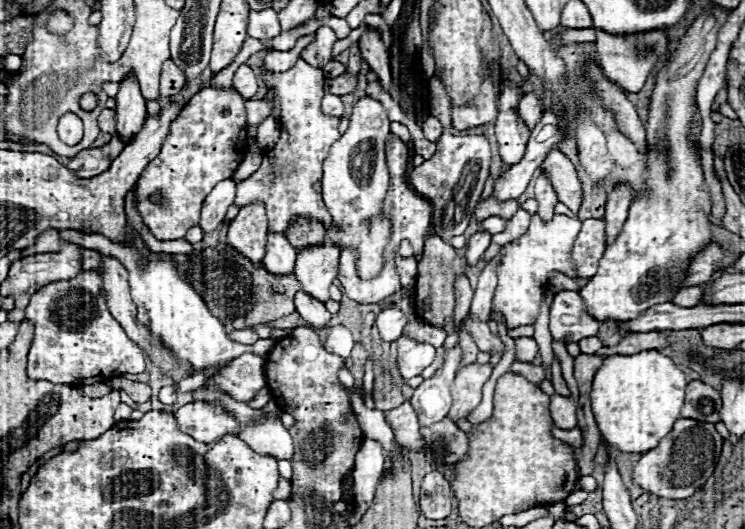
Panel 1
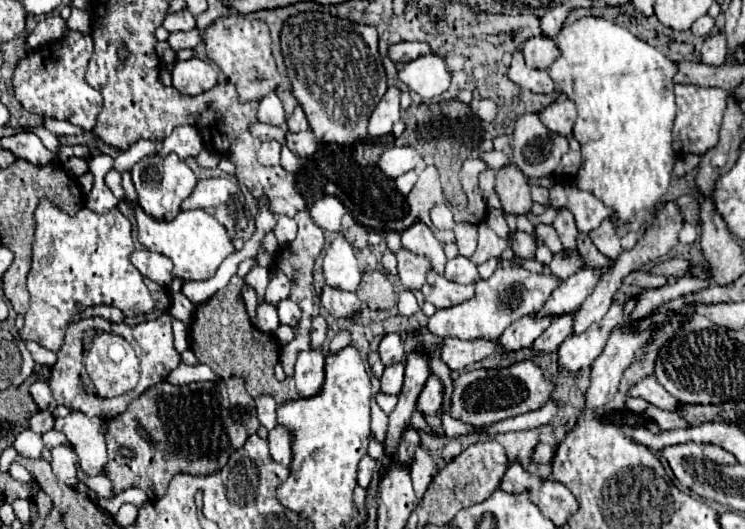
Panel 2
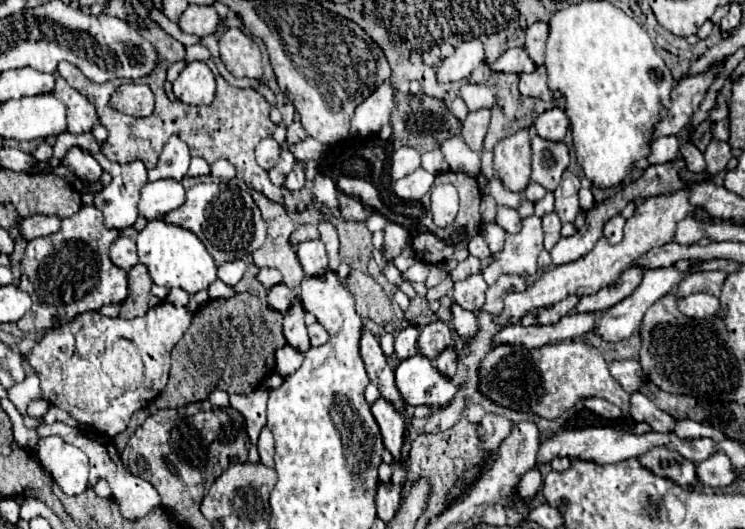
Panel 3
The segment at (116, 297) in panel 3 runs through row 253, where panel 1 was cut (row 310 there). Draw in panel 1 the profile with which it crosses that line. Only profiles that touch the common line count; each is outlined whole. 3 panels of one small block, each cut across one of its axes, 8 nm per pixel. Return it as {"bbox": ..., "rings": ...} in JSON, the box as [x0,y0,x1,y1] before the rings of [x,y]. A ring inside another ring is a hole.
{"bbox":[26,272,144,384],"rings":[[[80,272],[74,280],[62,280],[58,284],[48,284],[30,298],[26,308],[26,318],[36,324],[36,334],[32,348],[28,352],[28,376],[34,380],[50,380],[54,384],[96,384],[98,380],[110,380],[122,374],[144,372],[144,356],[138,344],[134,344],[124,328],[112,318],[104,302],[102,278],[96,272]]]}

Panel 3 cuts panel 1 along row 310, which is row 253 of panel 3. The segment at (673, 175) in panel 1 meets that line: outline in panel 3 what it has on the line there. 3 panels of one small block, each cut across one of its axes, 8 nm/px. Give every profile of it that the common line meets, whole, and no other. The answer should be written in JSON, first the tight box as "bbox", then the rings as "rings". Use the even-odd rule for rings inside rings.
{"bbox":[494,188,694,324],"rings":[[[682,188],[676,194],[670,196],[656,196],[648,198],[644,204],[636,208],[636,214],[626,222],[624,228],[624,240],[616,246],[608,244],[606,238],[600,238],[594,250],[590,250],[580,260],[574,260],[570,264],[562,264],[556,268],[550,268],[542,276],[538,276],[532,284],[528,284],[522,292],[508,292],[504,300],[504,310],[494,316],[496,324],[518,324],[528,312],[548,308],[566,296],[588,296],[598,292],[602,286],[612,284],[626,268],[630,268],[642,254],[656,246],[664,246],[666,242],[672,242],[672,236],[676,232],[676,224],[690,216],[690,210],[694,208],[690,204],[690,188]]]}

